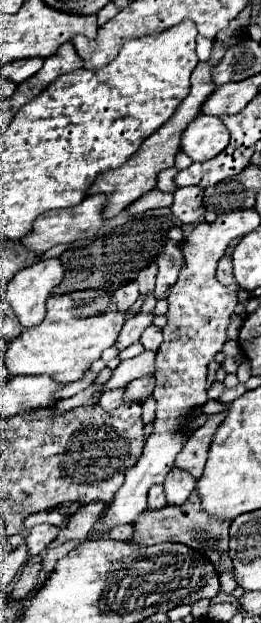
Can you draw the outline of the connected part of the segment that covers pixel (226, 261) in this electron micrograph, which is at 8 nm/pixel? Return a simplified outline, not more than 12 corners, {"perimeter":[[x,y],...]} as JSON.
{"perimeter":[[223,257],[217,267],[217,281],[235,283],[231,257]]}

